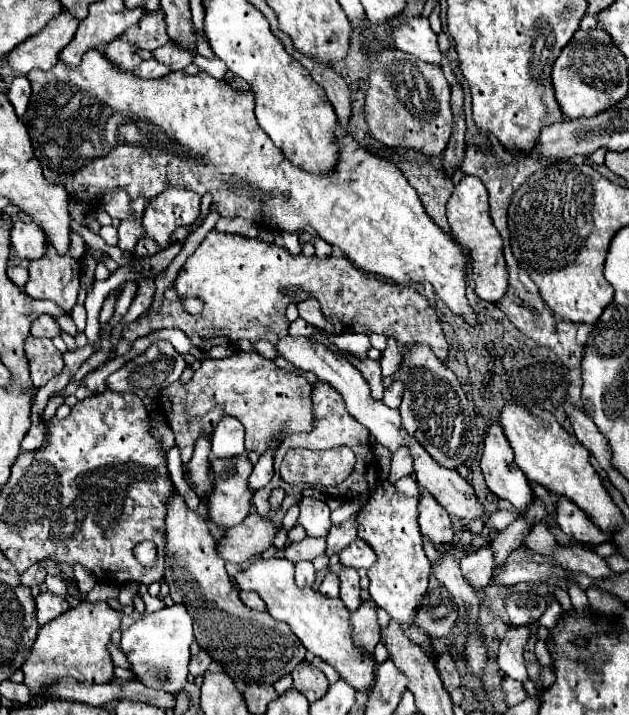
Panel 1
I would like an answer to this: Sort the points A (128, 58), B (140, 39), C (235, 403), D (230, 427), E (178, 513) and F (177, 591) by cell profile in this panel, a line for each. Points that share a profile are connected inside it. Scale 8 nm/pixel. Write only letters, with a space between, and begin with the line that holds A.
A
B
C
D
E F

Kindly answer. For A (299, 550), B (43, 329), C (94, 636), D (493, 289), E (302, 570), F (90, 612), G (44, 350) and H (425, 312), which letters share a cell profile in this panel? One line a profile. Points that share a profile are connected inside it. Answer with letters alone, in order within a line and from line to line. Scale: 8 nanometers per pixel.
A
B
C F
D
E
G
H

